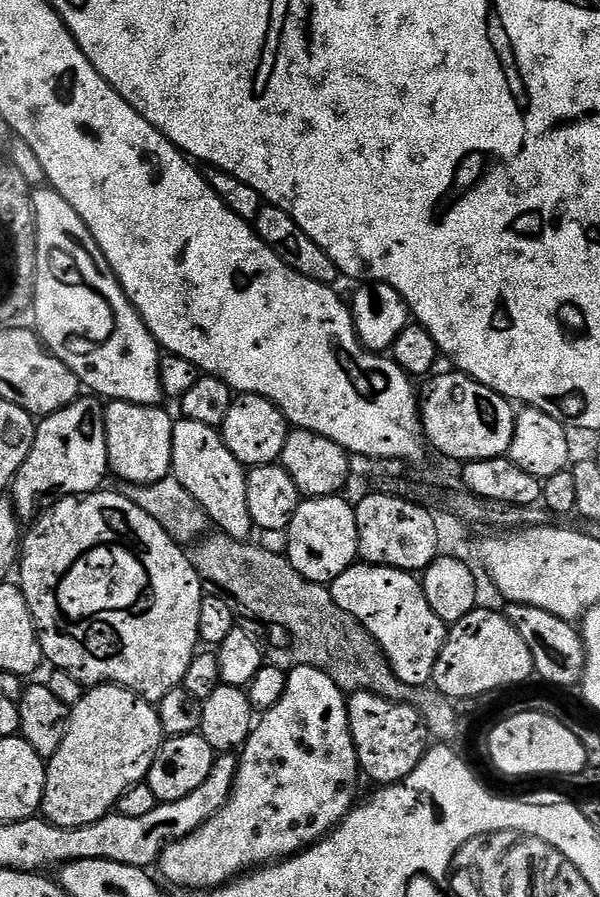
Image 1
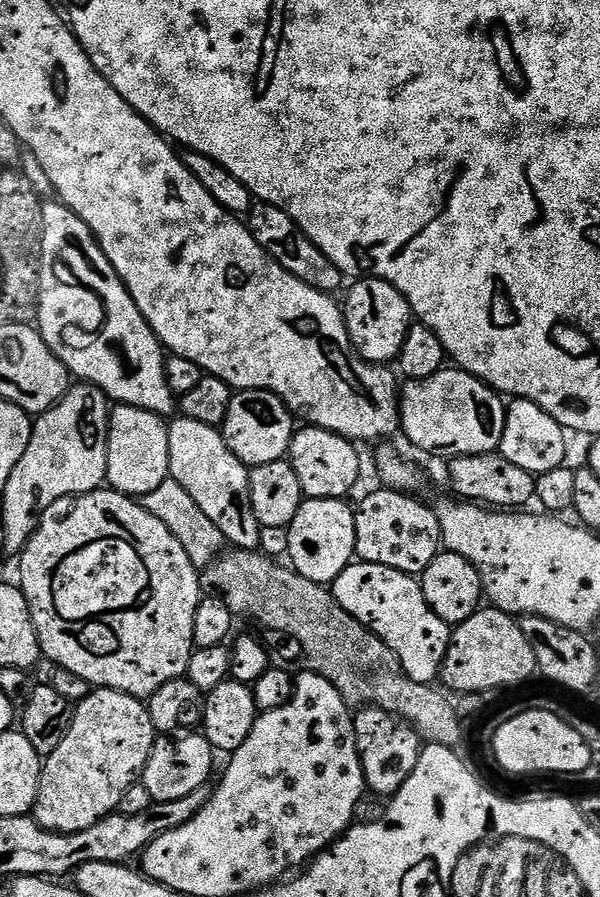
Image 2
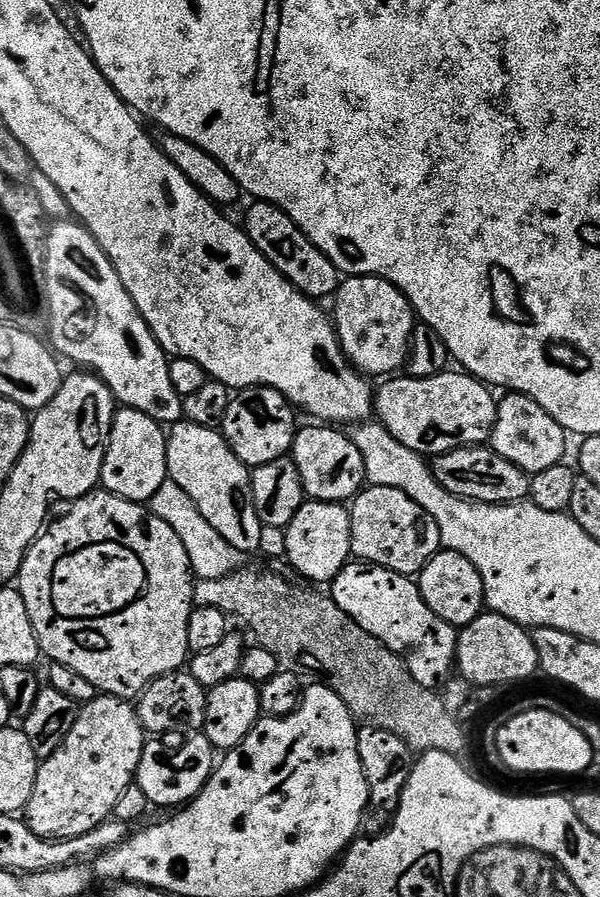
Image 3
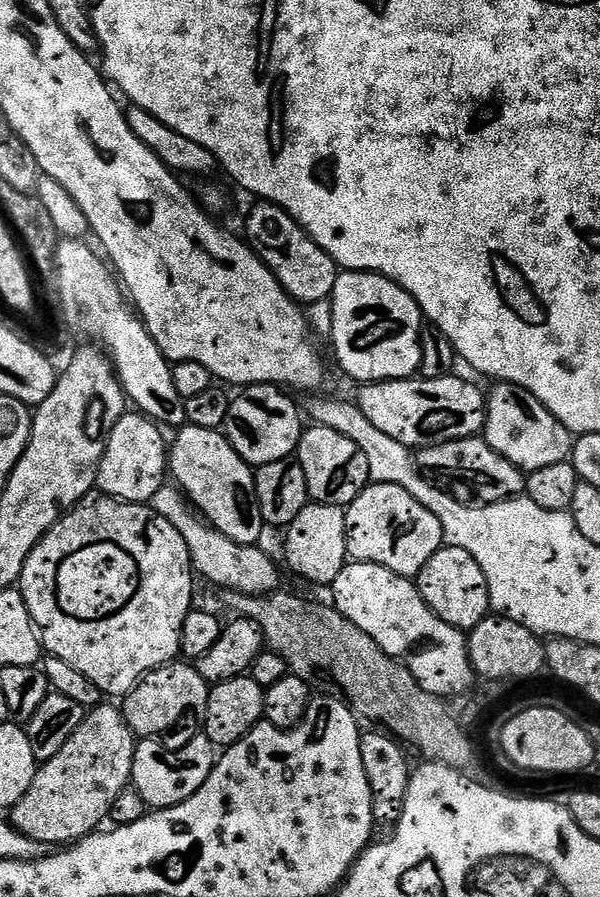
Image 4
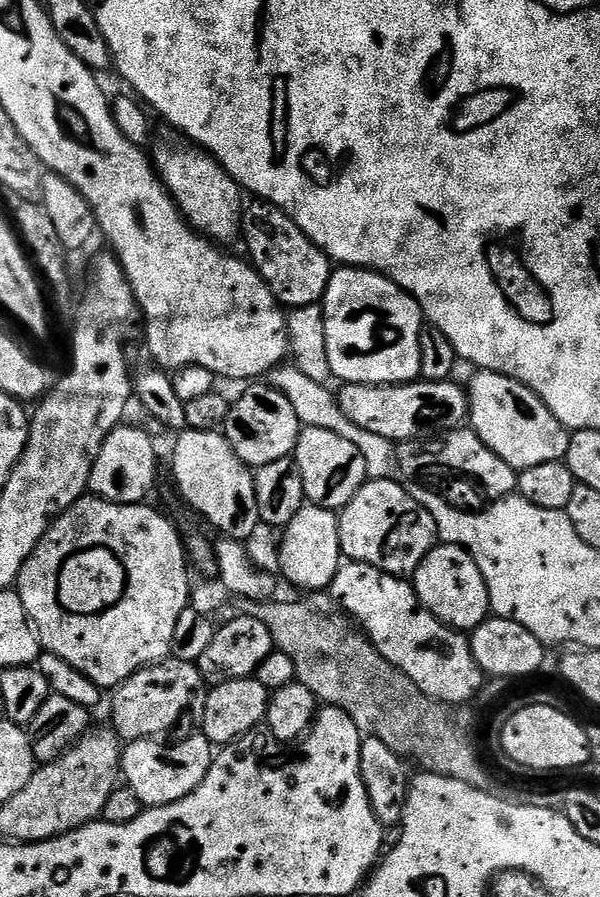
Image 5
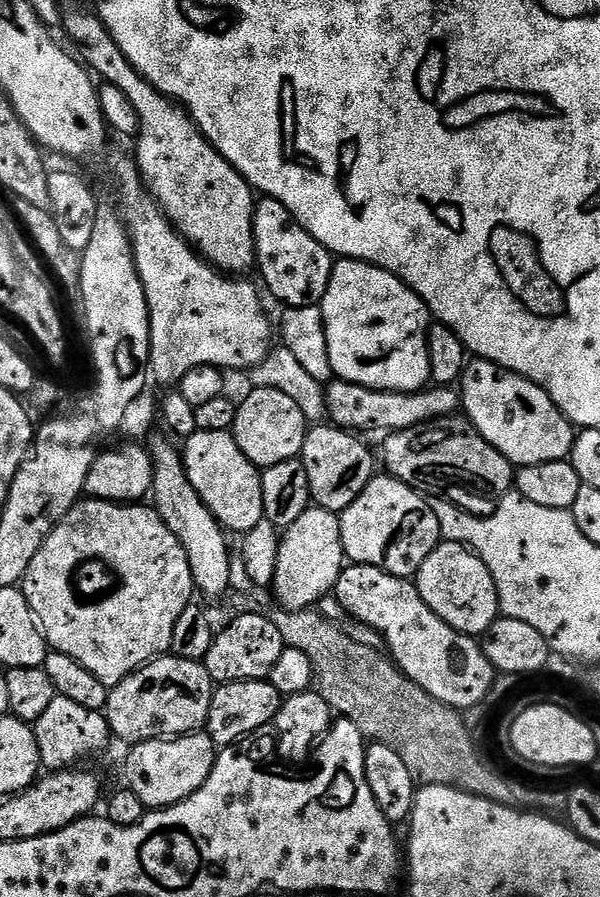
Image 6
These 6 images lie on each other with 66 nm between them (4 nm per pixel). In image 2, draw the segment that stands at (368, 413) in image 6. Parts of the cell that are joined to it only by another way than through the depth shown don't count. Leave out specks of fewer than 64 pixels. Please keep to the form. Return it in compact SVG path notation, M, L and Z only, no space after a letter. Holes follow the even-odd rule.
M445 366L438 374L425 380L407 381L398 392L400 432L420 452L437 452L440 456L491 456L499 453L502 430L506 430L506 400L499 392L483 384L477 376L471 376L455 366Z

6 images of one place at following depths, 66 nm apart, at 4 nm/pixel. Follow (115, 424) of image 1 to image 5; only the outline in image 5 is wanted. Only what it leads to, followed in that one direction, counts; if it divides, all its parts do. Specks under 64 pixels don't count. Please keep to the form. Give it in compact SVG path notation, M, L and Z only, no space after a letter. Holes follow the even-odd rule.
M127 424L117 426L102 442L88 479L88 492L115 504L143 504L156 484L156 444L142 429Z

